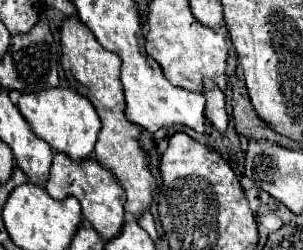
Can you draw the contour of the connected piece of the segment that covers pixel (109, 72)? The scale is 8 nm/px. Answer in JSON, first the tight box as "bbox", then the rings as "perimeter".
{"bbox":[60,17,156,219],"perimeter":[[[78,17],[68,19],[62,25],[60,35],[62,35],[62,67],[66,71],[66,77],[70,71],[74,79],[72,87],[78,93],[84,93],[92,101],[102,121],[102,129],[98,133],[98,141],[94,149],[94,159],[100,161],[104,167],[108,167],[116,175],[116,179],[122,183],[128,195],[126,211],[138,219],[146,211],[150,211],[156,179],[148,167],[148,155],[144,153],[138,137],[134,133],[128,133],[128,127],[132,127],[132,123],[124,117],[124,89],[120,83],[120,57],[104,49],[94,37],[94,33],[90,33],[90,29],[84,23],[80,23]]]}

